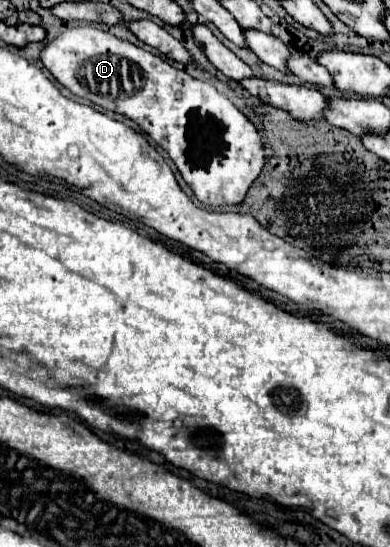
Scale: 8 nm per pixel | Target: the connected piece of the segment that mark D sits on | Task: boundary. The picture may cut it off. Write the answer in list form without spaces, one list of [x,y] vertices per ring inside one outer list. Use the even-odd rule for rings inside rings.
[[[75,26],[61,32],[51,44],[43,48],[41,62],[55,76],[55,80],[75,96],[87,98],[93,104],[123,114],[139,124],[139,128],[145,130],[169,154],[169,158],[177,164],[183,180],[205,206],[215,208],[243,202],[251,182],[259,176],[265,156],[263,142],[255,126],[229,102],[229,98],[219,94],[211,84],[191,78],[187,72],[173,68],[163,58],[109,32],[91,26]]]

